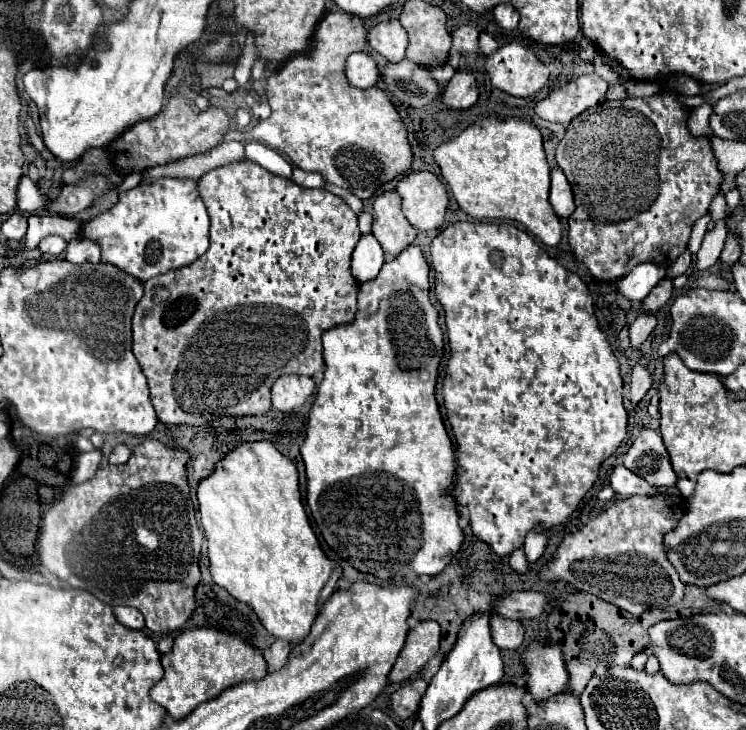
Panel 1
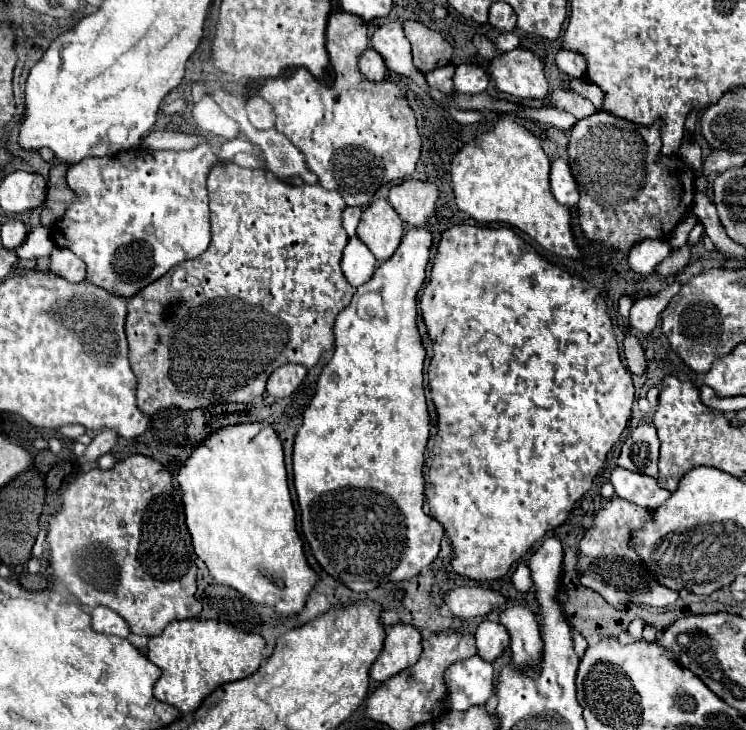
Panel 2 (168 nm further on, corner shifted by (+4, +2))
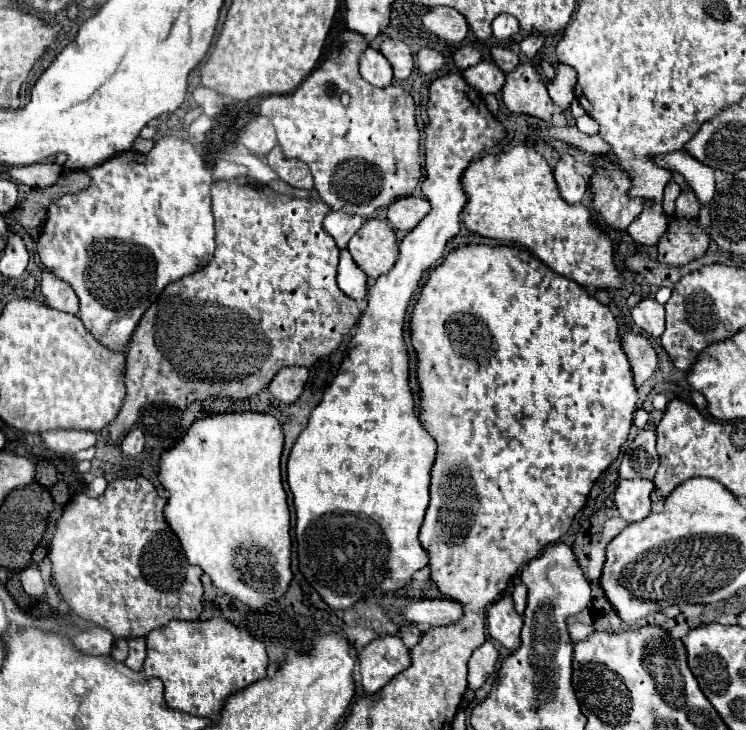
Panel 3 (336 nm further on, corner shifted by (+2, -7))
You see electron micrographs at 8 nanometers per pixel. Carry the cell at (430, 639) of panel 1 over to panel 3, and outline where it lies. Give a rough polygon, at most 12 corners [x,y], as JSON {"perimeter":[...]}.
{"perimeter":[[399,636],[359,652],[365,694],[379,692],[411,664]]}

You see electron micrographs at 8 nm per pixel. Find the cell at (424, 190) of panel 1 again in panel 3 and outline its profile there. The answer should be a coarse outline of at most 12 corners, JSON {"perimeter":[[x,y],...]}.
{"perimeter":[[421,196],[397,198],[387,218],[411,232],[431,210]]}

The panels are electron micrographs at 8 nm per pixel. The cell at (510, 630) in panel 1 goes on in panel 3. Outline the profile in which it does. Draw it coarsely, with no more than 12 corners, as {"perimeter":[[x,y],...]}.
{"perimeter":[[485,642],[469,658],[469,690],[495,672],[499,652]]}

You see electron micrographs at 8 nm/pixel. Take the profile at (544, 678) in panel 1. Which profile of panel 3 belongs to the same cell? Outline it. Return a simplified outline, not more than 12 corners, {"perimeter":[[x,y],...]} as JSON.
{"perimeter":[[511,596],[487,610],[489,636],[511,652],[519,646],[523,618]]}

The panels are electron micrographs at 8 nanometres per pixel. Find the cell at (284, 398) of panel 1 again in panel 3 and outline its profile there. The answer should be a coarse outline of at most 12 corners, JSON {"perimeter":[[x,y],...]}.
{"perimeter":[[281,368],[269,390],[283,404],[303,392],[309,370]]}

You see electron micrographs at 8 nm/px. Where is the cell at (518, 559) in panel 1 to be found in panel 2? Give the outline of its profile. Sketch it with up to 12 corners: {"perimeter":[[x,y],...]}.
{"perimeter":[[519,563],[511,579],[519,591],[529,591],[531,571]]}

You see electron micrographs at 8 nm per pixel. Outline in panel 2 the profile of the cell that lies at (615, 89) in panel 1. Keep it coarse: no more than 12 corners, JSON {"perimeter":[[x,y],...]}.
{"perimeter":[[568,77],[565,84],[601,108],[605,93],[589,83]]}

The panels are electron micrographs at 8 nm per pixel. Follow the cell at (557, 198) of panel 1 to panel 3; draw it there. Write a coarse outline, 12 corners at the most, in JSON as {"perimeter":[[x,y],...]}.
{"perimeter":[[565,154],[555,166],[555,180],[569,204],[583,200],[587,182]]}

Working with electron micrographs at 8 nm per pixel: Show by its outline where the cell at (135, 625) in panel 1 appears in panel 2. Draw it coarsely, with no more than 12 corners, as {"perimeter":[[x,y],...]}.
{"perimeter":[[109,607],[91,609],[99,633],[129,637],[129,623]]}

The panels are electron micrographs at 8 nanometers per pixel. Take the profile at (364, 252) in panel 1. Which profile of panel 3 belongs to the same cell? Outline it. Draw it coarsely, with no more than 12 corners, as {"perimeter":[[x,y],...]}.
{"perimeter":[[347,250],[339,256],[337,284],[353,300],[367,296],[367,276]]}

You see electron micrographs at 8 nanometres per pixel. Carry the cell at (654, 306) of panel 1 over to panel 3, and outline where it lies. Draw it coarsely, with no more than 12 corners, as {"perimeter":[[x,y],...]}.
{"perimeter":[[671,218],[659,262],[681,266],[709,248],[699,220]]}

